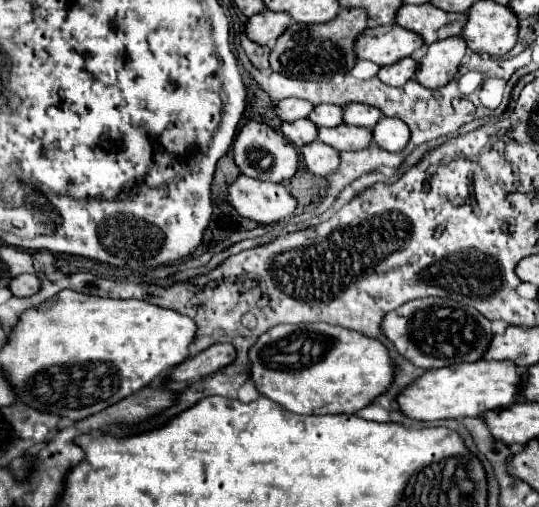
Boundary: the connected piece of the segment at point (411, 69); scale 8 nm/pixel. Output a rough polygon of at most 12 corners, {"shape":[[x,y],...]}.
{"shape":[[406,57],[382,67],[378,79],[398,87],[416,75],[418,63]]}

